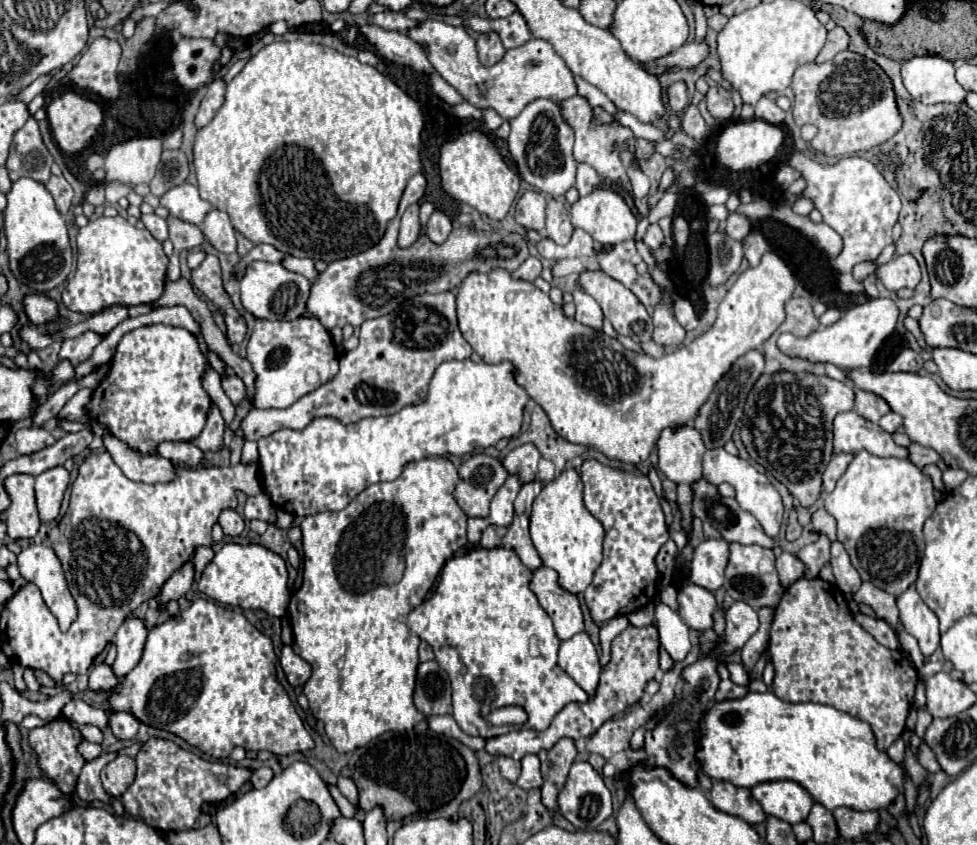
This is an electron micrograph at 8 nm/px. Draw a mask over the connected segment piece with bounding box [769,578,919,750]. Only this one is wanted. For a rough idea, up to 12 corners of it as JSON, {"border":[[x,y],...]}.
{"border":[[821,578],[785,590],[773,694],[903,734],[919,676]]}

